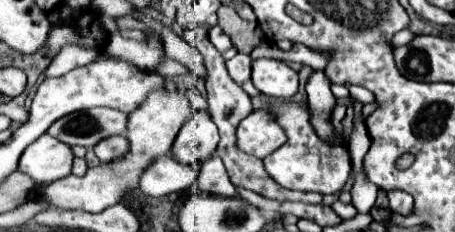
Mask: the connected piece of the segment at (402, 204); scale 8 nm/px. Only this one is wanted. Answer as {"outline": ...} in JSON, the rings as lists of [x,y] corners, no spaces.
{"outline":[[[390,191],[388,199],[390,199],[390,209],[394,213],[398,213],[398,215],[412,215],[414,213],[412,195],[408,195],[404,191]]]}

